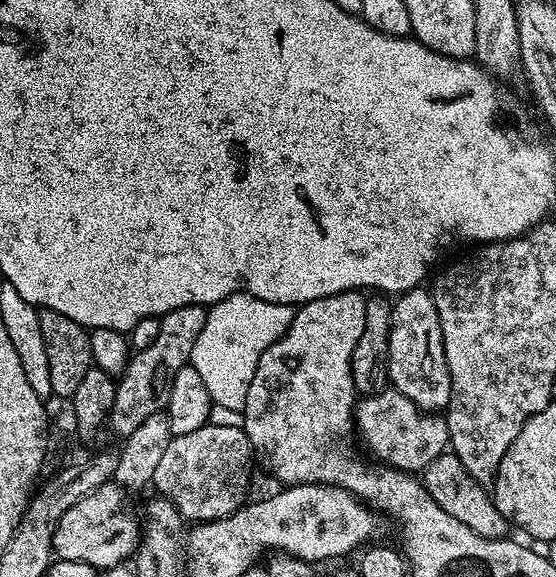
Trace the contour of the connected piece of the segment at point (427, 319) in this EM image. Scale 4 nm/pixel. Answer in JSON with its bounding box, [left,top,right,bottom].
[387,287,451,414]

